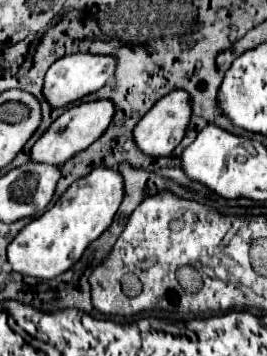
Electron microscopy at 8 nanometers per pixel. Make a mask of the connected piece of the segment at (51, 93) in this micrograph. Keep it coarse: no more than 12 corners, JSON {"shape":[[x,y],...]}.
{"shape":[[63,56],[47,70],[43,98],[65,108],[103,88],[113,56]]}

